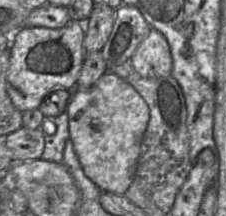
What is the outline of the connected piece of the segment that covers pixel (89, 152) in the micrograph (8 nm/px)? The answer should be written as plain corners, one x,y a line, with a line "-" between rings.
113,72
104,73
88,90
76,90
66,109
70,140
85,175
102,191
125,195
137,167
149,108
138,92

